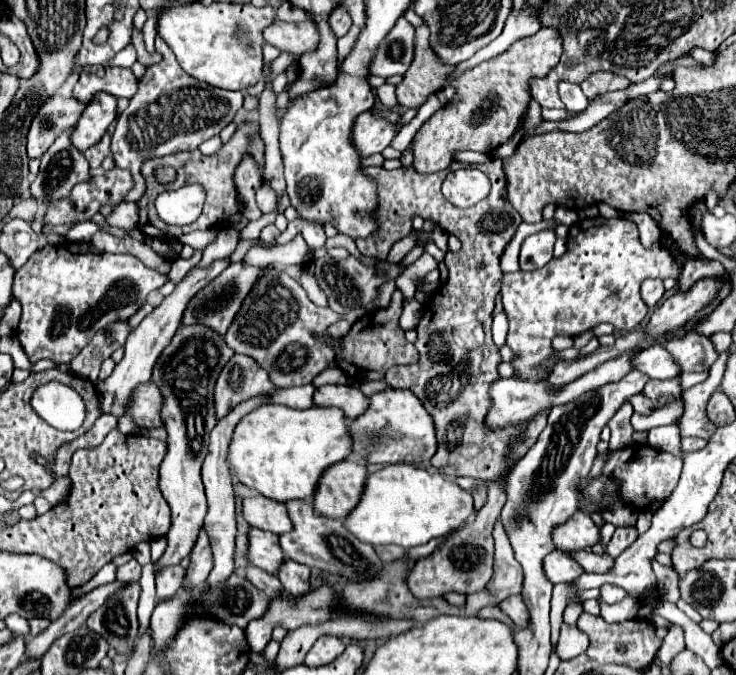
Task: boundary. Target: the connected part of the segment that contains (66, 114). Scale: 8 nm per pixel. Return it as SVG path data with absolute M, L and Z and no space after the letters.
M53 94L51 98L47 98L39 106L27 134L29 158L41 158L47 152L47 148L55 142L55 138L63 130L67 130L67 126L77 124L83 108L85 104L73 96Z

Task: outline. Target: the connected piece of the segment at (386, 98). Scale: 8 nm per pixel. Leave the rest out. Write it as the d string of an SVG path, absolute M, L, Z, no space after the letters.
M383 84L381 88L377 88L377 98L381 100L381 104L383 106L387 106L387 108L393 108L393 106L397 106L397 98L395 98L395 86L391 86L391 84Z

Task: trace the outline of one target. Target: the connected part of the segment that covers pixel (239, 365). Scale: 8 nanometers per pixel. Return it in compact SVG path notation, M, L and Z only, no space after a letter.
M235 354L221 370L215 384L217 420L225 418L237 404L255 396L271 396L275 390L277 386L269 380L267 370L253 358Z

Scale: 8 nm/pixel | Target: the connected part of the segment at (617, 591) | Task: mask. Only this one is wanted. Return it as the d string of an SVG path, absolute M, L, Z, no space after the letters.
M603 584L603 588L599 592L601 592L599 594L599 600L605 602L605 604L615 604L615 602L619 602L619 600L623 600L627 596L623 588L611 586L611 584Z

